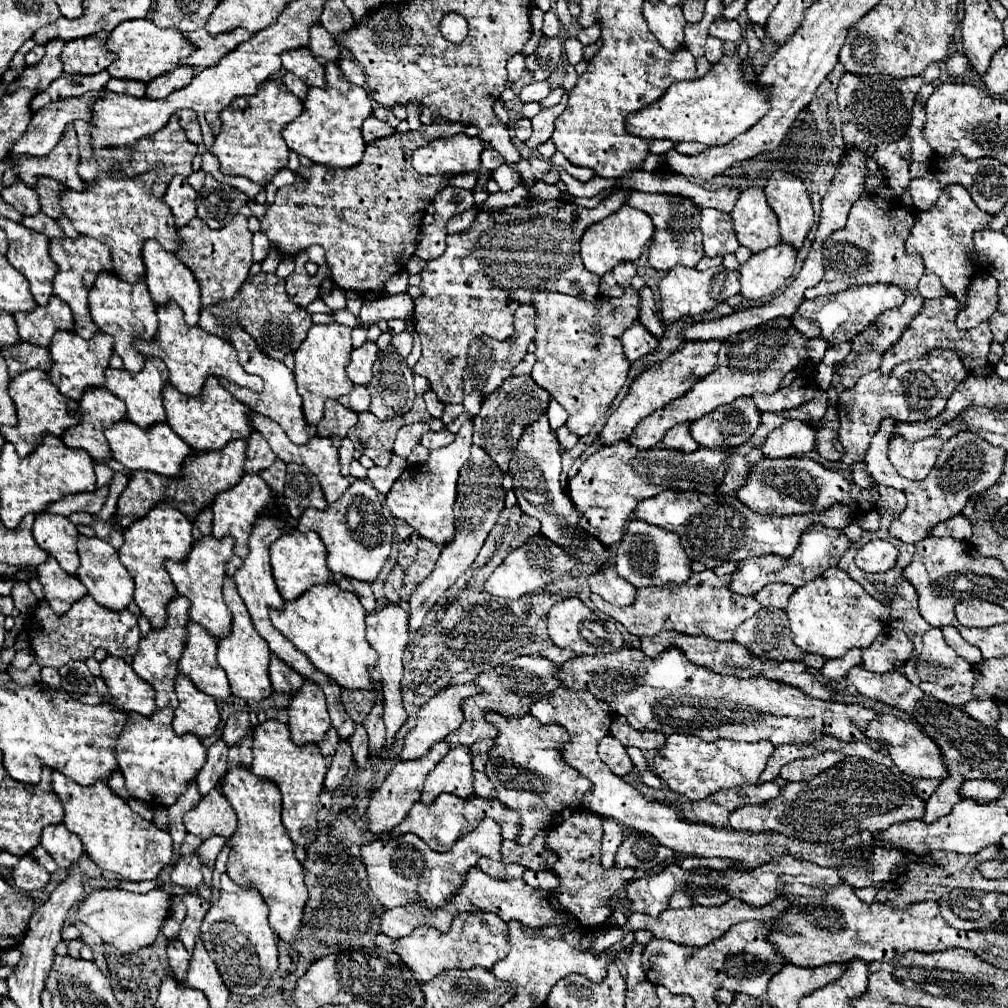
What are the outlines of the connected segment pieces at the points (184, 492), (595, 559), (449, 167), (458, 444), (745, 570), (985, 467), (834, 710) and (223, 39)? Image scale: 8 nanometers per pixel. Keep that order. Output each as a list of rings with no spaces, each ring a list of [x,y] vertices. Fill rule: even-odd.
[[[231,441],[219,451],[201,451],[195,453],[185,465],[183,465],[183,475],[179,479],[169,479],[157,473],[147,473],[147,471],[135,471],[119,495],[117,501],[117,511],[115,511],[115,521],[113,527],[119,531],[125,531],[129,523],[135,523],[137,519],[145,517],[155,505],[165,503],[169,507],[175,507],[181,511],[189,521],[195,521],[195,513],[201,513],[207,505],[215,501],[215,495],[227,491],[229,487],[235,487],[241,477],[243,477],[243,465],[245,465],[245,451],[247,451],[247,441]]]
[[[541,415],[537,423],[525,429],[525,435],[521,437],[521,443],[517,445],[517,451],[513,453],[509,463],[509,475],[513,479],[517,505],[525,515],[539,519],[541,533],[555,545],[563,547],[583,563],[595,567],[607,565],[611,557],[609,547],[599,543],[597,537],[593,537],[579,525],[579,519],[583,515],[575,509],[569,495],[563,491],[559,483],[559,473],[561,473],[561,447],[557,447],[557,437],[549,427],[547,415]]]
[[[459,133],[449,139],[435,139],[429,147],[419,147],[413,153],[413,169],[419,175],[453,177],[479,171],[479,157],[485,143],[479,137]]]
[[[467,421],[455,441],[449,447],[431,451],[429,461],[409,467],[391,487],[387,493],[385,505],[391,511],[395,519],[401,519],[409,523],[417,535],[423,539],[433,541],[439,547],[445,547],[453,541],[455,537],[455,517],[453,517],[453,505],[457,501],[457,477],[459,469],[467,463],[469,459],[469,447],[471,447],[471,435],[473,435],[473,423]]]
[[[813,525],[809,531],[805,531],[805,535],[801,535],[801,547],[797,547],[797,551],[793,553],[793,559],[777,559],[777,555],[743,559],[737,565],[737,571],[731,575],[733,577],[731,587],[739,595],[755,595],[761,587],[765,587],[767,583],[775,583],[775,581],[801,587],[807,581],[819,577],[825,569],[835,567],[839,563],[841,555],[849,547],[851,547],[851,541],[843,535],[843,531],[829,531],[827,527]]]
[[[885,419],[881,423],[877,435],[871,439],[871,445],[865,455],[865,463],[867,463],[869,475],[879,485],[889,485],[889,487],[901,489],[907,497],[905,511],[889,525],[891,537],[895,537],[903,543],[917,543],[917,541],[929,537],[935,525],[961,513],[961,509],[967,505],[967,501],[979,497],[983,491],[987,491],[989,487],[993,487],[999,481],[999,477],[1003,473],[1003,461],[1007,457],[1007,451],[1001,447],[989,445],[975,433],[961,433],[961,435],[955,435],[953,439],[949,439],[947,443],[943,443],[943,447],[937,455],[937,463],[925,479],[909,481],[905,477],[897,475],[891,469],[891,463],[887,459],[889,441],[885,441],[885,431],[889,431],[889,427],[893,427],[893,423],[895,423],[893,419]]]
[[[621,647],[607,655],[583,655],[561,665],[559,679],[573,691],[589,691],[595,699],[609,703],[615,715],[623,715],[629,725],[643,731],[665,731],[665,735],[685,733],[697,735],[703,741],[733,739],[733,741],[769,741],[773,745],[797,743],[813,745],[821,735],[841,741],[863,741],[875,751],[887,747],[885,741],[875,741],[865,735],[867,723],[879,715],[859,703],[821,701],[809,697],[797,687],[773,683],[769,679],[737,679],[713,675],[705,667],[689,663],[685,653],[669,647],[659,657],[649,659],[641,649]]]
[[[197,29],[193,33],[185,33],[185,37],[195,45],[195,49],[187,59],[181,61],[181,65],[213,67],[219,63],[221,57],[225,57],[241,41],[245,41],[249,37],[249,33],[247,31],[233,31],[233,33],[211,37],[211,35],[207,35],[205,29]]]

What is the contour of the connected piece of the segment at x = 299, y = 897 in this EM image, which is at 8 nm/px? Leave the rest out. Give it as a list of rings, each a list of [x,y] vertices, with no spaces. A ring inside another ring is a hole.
[[[241,767],[225,773],[223,779],[225,783],[219,783],[219,791],[223,791],[223,795],[229,799],[239,819],[237,831],[229,839],[233,847],[227,861],[227,875],[239,887],[251,887],[261,893],[269,907],[269,923],[273,933],[285,943],[291,943],[299,935],[303,909],[309,897],[303,881],[303,867],[295,859],[293,841],[281,823],[281,793],[273,783],[257,779],[257,775],[251,771],[241,771]]]

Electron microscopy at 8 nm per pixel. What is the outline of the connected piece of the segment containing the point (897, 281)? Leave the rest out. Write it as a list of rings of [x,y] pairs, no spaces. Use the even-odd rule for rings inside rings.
[[[863,195],[849,213],[847,227],[835,231],[825,241],[825,279],[805,291],[805,299],[815,299],[819,295],[835,295],[851,285],[875,285],[891,283],[899,289],[911,293],[917,289],[923,277],[925,265],[921,255],[909,255],[905,251],[905,241],[913,229],[915,215],[909,213],[897,199],[881,199],[877,195]]]

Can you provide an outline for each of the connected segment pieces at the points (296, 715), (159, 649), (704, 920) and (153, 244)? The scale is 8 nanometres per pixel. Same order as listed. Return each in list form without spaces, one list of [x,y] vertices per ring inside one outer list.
[[[307,679],[301,691],[293,695],[287,725],[291,731],[291,741],[295,745],[319,743],[325,737],[327,729],[331,727],[329,713],[325,707],[325,697]]]
[[[177,597],[169,603],[167,607],[167,625],[159,631],[151,631],[147,637],[143,637],[143,641],[139,643],[139,653],[133,657],[133,671],[145,679],[149,685],[153,685],[155,693],[157,693],[157,707],[163,709],[163,707],[177,707],[177,695],[175,695],[175,681],[177,679],[177,663],[183,655],[183,649],[185,649],[185,635],[187,635],[187,625],[189,625],[189,609],[191,609],[191,603],[185,599],[185,597]]]
[[[783,897],[775,899],[773,903],[769,903],[765,907],[753,907],[753,905],[747,905],[745,901],[729,899],[721,907],[695,905],[691,909],[665,909],[665,911],[661,911],[659,917],[643,917],[641,915],[641,929],[653,931],[653,935],[659,939],[667,939],[667,941],[673,941],[679,945],[699,945],[701,947],[701,945],[711,943],[717,935],[725,935],[735,923],[753,921],[753,919],[777,919],[789,907],[791,907],[791,903]]]
[[[149,241],[143,247],[143,259],[145,259],[145,267],[147,267],[147,275],[145,275],[145,283],[149,285],[149,293],[151,299],[157,307],[173,301],[177,303],[183,313],[185,313],[185,323],[189,323],[191,327],[199,323],[199,309],[201,309],[201,301],[199,301],[199,285],[195,275],[173,255],[167,253],[157,241]]]

